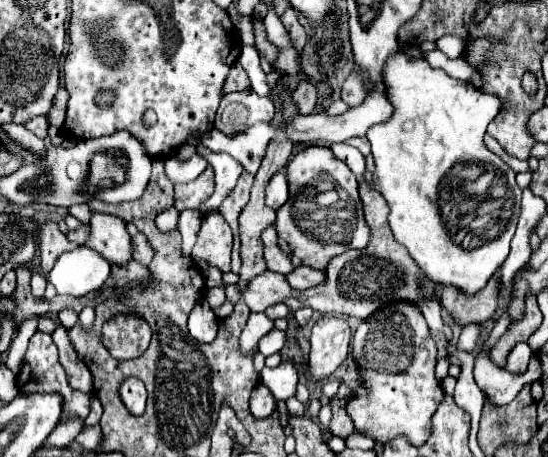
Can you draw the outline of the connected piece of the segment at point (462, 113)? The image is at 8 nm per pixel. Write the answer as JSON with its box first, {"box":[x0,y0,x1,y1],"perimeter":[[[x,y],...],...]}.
{"box":[365,51,519,295],"perimeter":[[[403,51],[389,55],[381,79],[393,105],[393,115],[389,121],[373,125],[365,137],[371,143],[375,159],[373,187],[389,205],[391,233],[397,243],[407,247],[409,255],[431,281],[455,285],[473,295],[485,287],[495,269],[507,259],[519,209],[513,209],[505,227],[499,227],[499,223],[491,225],[489,215],[459,217],[453,207],[445,205],[441,181],[451,167],[465,161],[485,161],[505,167],[483,143],[485,129],[503,111],[503,103],[497,95],[457,81],[443,69],[431,69],[425,59],[409,59]]]}

